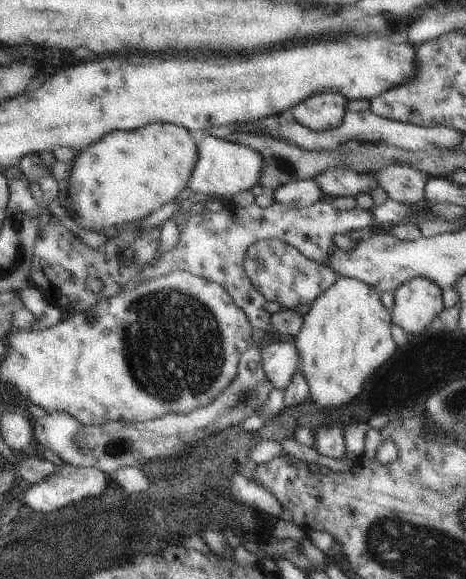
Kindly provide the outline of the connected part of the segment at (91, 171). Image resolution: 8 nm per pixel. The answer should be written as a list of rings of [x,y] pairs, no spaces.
[[[149,124],[149,126],[139,128],[139,130],[133,130],[133,132],[113,132],[113,134],[105,136],[99,144],[87,148],[85,152],[79,150],[71,162],[72,168],[68,175],[68,181],[63,183],[67,186],[68,199],[73,205],[73,210],[75,210],[75,214],[73,214],[72,218],[79,228],[98,233],[105,227],[113,226],[121,228],[124,224],[127,224],[127,222],[135,222],[135,220],[141,221],[179,196],[179,192],[187,187],[187,182],[189,182],[189,178],[191,178],[191,172],[193,172],[193,168],[195,168],[195,162],[197,162],[197,144],[195,144],[189,132],[187,132],[185,128],[181,128],[181,126],[175,126],[175,124]]]

